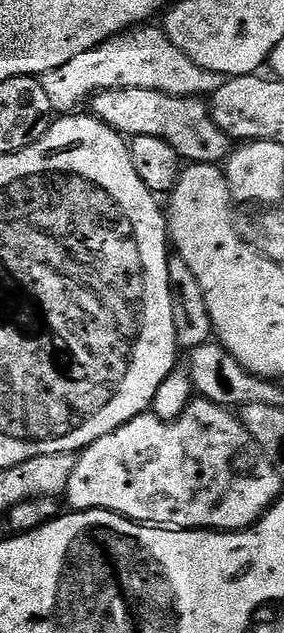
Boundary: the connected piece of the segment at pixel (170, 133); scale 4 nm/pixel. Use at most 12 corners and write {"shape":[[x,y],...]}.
{"shape":[[120,87],[91,113],[126,137],[159,137],[190,164],[221,165],[231,140],[192,95]]}

